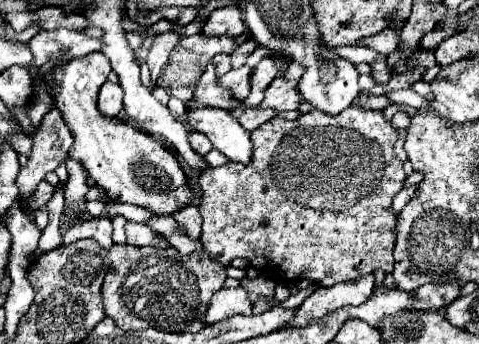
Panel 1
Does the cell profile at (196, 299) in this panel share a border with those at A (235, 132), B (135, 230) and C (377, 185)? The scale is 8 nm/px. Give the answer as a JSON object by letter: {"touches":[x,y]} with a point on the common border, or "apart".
{"A":"apart","B":{"touches":[147,245]},"C":{"touches":[212,259]}}

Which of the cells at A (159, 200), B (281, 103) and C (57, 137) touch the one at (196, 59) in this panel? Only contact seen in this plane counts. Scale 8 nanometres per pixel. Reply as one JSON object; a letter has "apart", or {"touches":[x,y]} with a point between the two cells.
{"A":"apart","B":"apart","C":"apart"}

